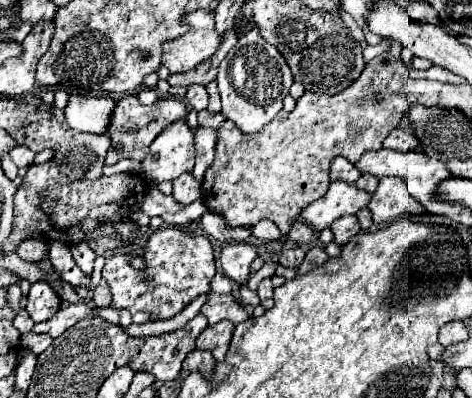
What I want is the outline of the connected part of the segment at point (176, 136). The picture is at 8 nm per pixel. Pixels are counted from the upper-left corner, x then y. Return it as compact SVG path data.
M175 121L151 145L149 155L141 161L141 177L151 183L173 181L195 167L193 133L185 121Z

